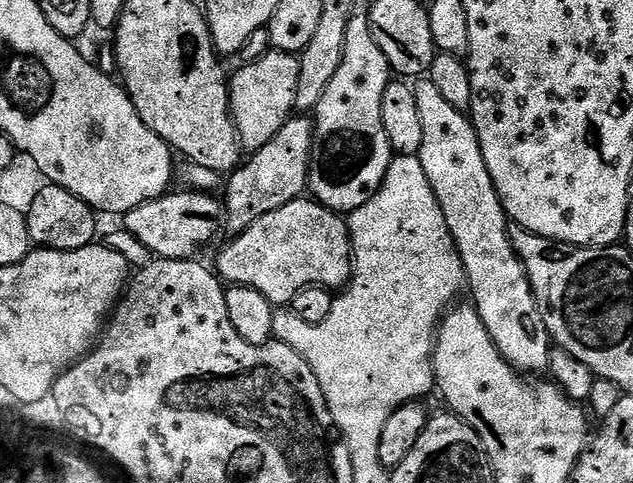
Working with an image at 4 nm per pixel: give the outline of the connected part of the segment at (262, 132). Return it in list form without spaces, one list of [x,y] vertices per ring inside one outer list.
[[[272,49],[264,59],[258,59],[256,63],[243,63],[240,68],[229,79],[231,120],[239,134],[240,148],[244,152],[254,153],[269,145],[269,141],[277,137],[277,129],[292,118],[297,97],[299,60],[294,54]]]

